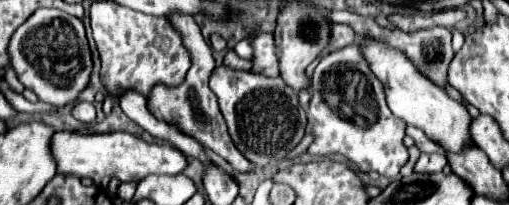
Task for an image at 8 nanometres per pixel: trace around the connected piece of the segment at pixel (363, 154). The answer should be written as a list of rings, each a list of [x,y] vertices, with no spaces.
[[[359,44],[345,46],[341,50],[333,50],[327,56],[321,58],[321,62],[315,68],[313,84],[311,84],[311,100],[307,108],[307,134],[313,136],[313,142],[309,146],[309,154],[315,156],[329,156],[329,154],[341,154],[347,160],[351,160],[361,172],[369,172],[369,168],[377,170],[381,176],[397,178],[401,166],[407,162],[407,148],[403,144],[405,136],[403,120],[393,116],[393,112],[387,108],[385,102],[385,90],[379,78],[371,72],[369,62],[363,56],[363,50]]]

